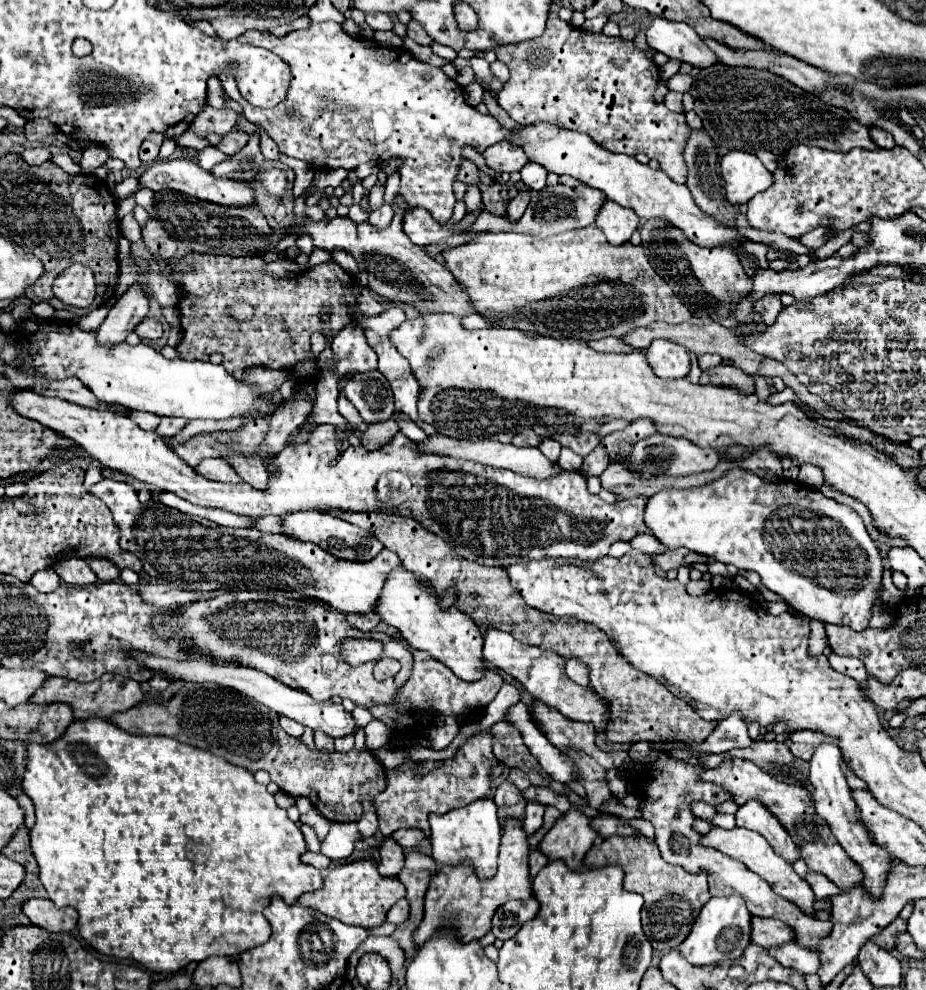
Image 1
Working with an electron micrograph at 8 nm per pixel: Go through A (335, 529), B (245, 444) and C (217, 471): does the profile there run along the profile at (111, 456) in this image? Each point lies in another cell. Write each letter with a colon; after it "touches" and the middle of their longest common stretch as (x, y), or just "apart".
A: touches (305, 510)
B: touches (181, 457)
C: touches (213, 480)

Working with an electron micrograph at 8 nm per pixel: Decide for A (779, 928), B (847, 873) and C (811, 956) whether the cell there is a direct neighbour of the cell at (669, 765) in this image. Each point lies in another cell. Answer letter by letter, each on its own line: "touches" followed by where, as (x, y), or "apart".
A: touches (780, 921)
B: touches (717, 783)
C: touches (806, 946)

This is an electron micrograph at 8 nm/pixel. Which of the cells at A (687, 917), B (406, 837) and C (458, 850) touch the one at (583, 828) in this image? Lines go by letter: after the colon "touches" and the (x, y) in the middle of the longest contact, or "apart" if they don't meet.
A: touches (588, 852)
B: apart
C: apart

